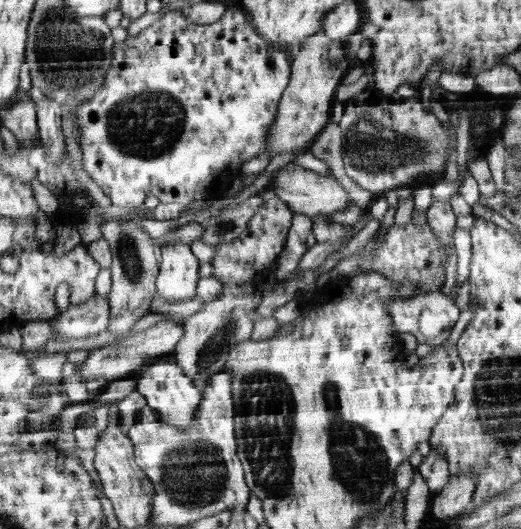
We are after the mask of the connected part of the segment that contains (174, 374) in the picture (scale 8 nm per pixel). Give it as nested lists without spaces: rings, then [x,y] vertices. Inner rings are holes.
[[[170,355],[160,356],[151,364],[142,367],[137,375],[136,389],[147,399],[148,406],[160,415],[160,419],[178,428],[189,428],[197,418],[198,407],[202,407],[202,392],[194,387],[192,378]]]

